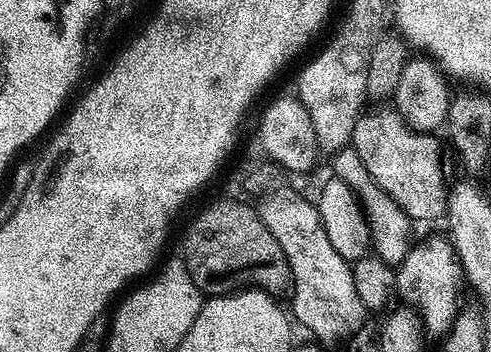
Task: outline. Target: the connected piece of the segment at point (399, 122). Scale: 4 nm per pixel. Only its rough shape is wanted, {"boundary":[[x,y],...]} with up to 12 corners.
{"boundary":[[394,105],[364,110],[350,146],[413,221],[442,220],[434,134]]}

